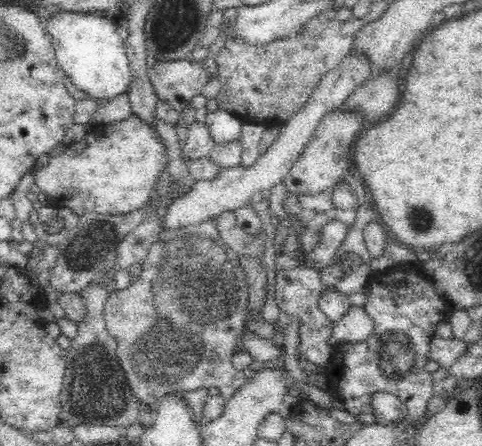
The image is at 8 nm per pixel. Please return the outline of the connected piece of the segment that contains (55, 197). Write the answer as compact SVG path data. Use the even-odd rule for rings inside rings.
M132 113L125 120L104 123L87 131L81 140L66 146L62 154L52 156L48 165L34 168L32 174L50 205L69 208L78 217L89 212L120 215L146 206L160 171L168 166L167 160L167 150L156 130Z

